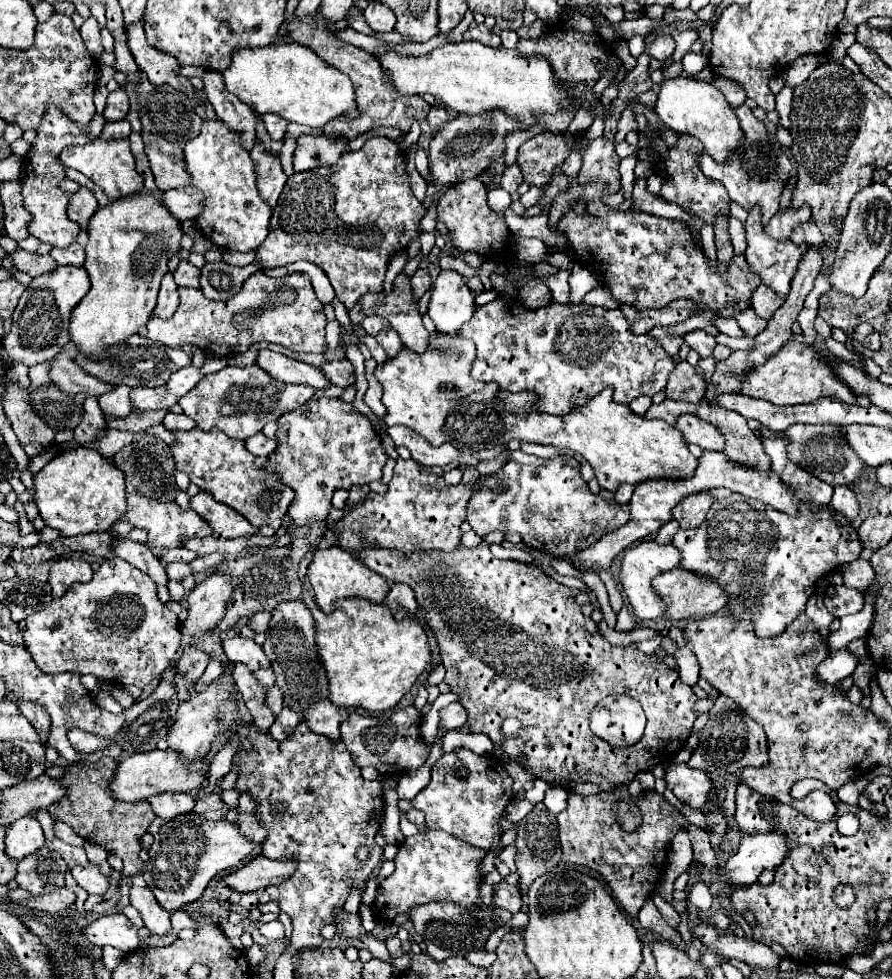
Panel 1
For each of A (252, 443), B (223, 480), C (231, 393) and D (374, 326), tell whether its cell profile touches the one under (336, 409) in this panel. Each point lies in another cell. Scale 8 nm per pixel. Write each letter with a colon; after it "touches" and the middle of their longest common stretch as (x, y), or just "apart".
A: touches (274, 448)
B: touches (281, 484)
C: touches (296, 407)
D: apart

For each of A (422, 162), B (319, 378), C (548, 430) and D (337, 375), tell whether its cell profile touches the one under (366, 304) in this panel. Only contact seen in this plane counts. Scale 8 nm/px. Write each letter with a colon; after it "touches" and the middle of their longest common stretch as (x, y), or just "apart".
A: apart
B: apart
C: touches (416, 352)
D: apart

